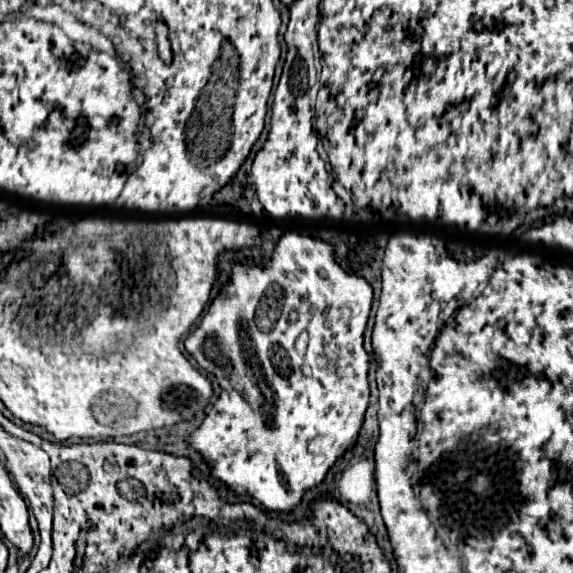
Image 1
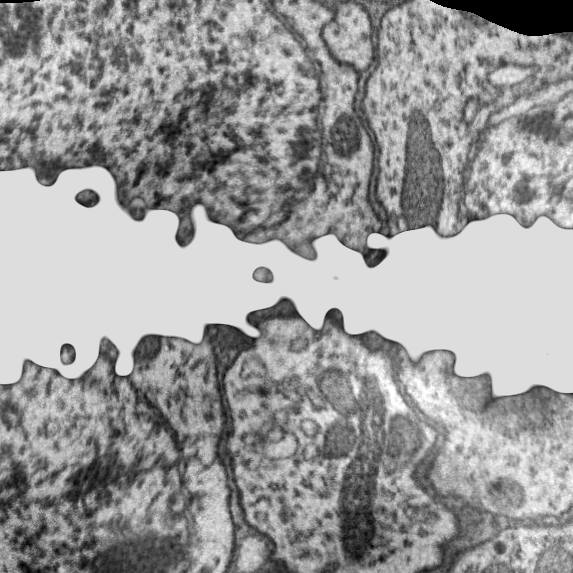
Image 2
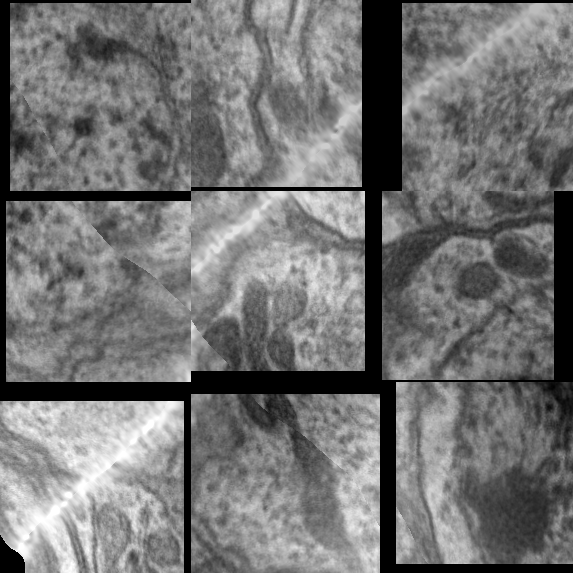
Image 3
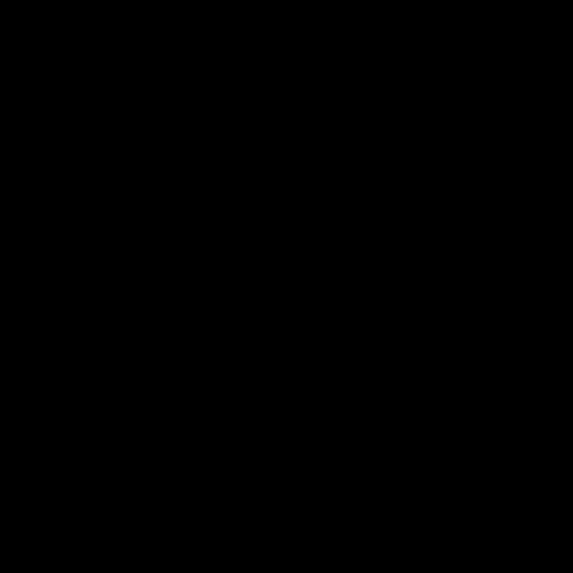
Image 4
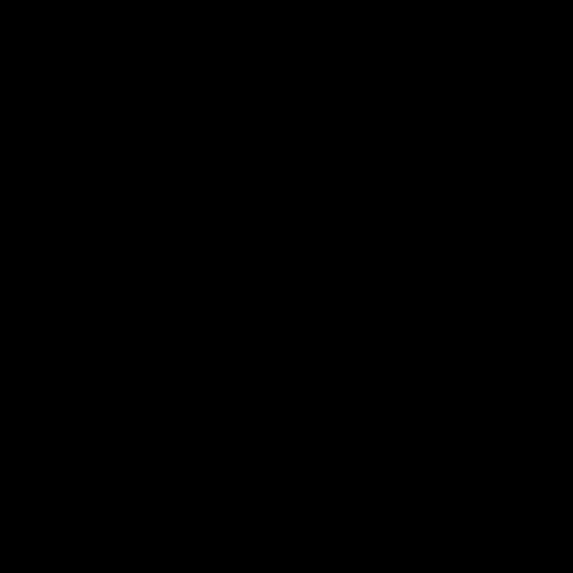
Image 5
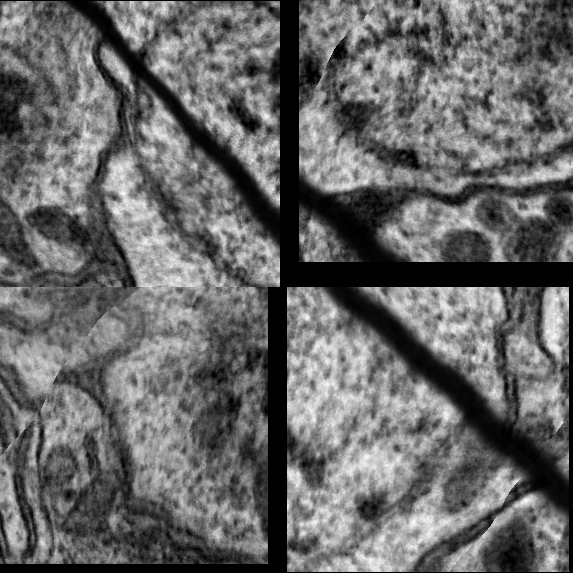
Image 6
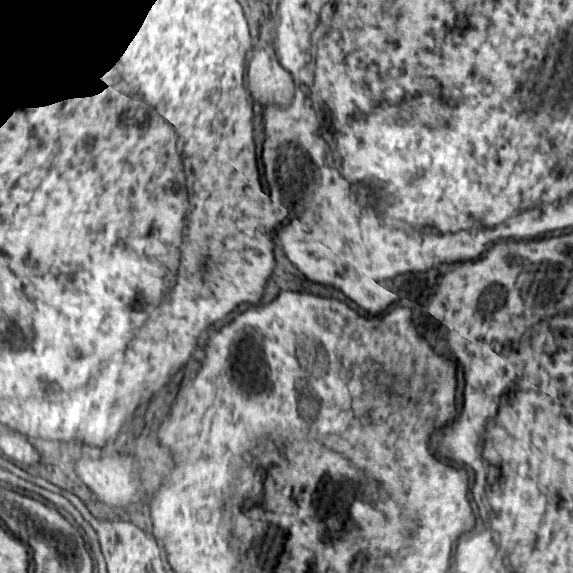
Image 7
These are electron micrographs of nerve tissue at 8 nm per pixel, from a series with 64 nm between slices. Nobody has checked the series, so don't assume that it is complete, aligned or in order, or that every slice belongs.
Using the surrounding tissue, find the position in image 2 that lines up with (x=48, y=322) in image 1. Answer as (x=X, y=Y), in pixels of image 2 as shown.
(x=551, y=414)

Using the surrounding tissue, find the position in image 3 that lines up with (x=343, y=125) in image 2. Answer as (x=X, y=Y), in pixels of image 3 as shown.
(x=284, y=80)

